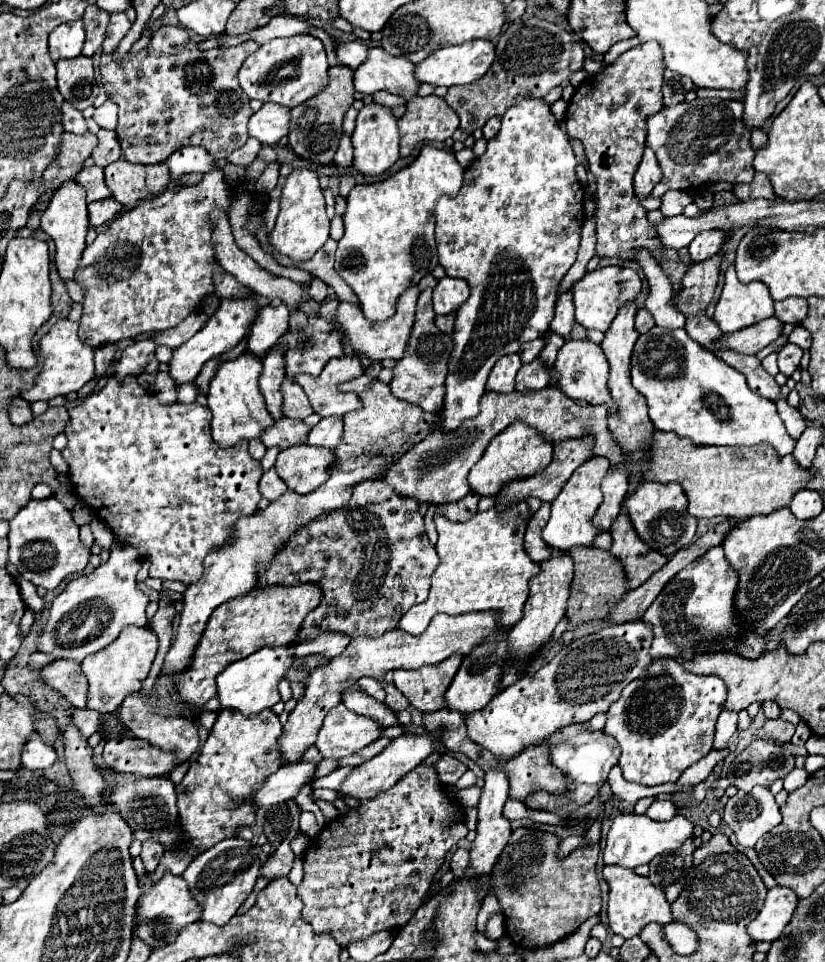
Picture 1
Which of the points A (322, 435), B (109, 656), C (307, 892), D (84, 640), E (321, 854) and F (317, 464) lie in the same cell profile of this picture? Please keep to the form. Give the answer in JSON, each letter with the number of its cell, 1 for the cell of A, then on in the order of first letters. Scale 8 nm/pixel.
{"A":1,"B":2,"C":3,"D":4,"E":3,"F":5}

